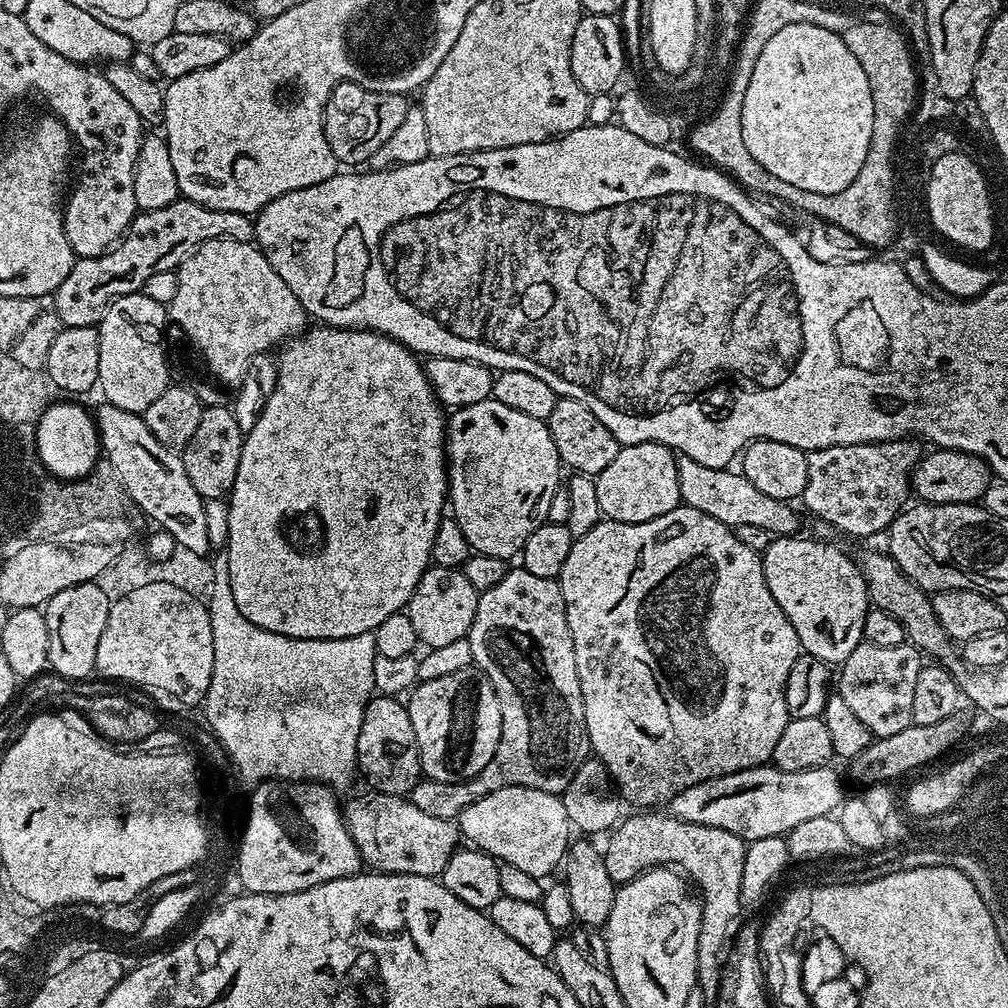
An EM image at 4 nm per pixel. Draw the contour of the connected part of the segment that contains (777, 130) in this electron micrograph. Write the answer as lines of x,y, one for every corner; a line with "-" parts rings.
823,23
791,24
782,26
782,30
772,32
765,39
762,50
754,62
750,82
746,86
740,121
746,150
750,150
750,154
754,154
758,163
766,170
770,170
770,174
782,178
782,182
790,182
790,186
798,186
798,190
810,190
813,194
838,194
838,190
846,190
846,186
850,186
850,182
858,178
858,170
862,170
862,162
866,162
866,150
870,150
870,138
874,134
874,98
870,98
870,82
866,82
866,73
863,72
858,58
850,54
850,46
846,46
843,35
832,33

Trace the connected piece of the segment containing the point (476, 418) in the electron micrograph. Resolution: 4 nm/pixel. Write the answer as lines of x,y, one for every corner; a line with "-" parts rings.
491,398
457,408
446,420
446,464
450,512
458,526
462,526
462,534
466,534
473,553
502,558
505,562
511,561
511,556
519,557
526,538
547,521
550,498
554,498
562,484
560,455
547,423
519,410
510,410
510,406
502,406
502,402

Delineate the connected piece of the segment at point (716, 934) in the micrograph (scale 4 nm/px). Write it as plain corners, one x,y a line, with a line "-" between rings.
640,810
637,816
625,815
620,823
612,829
607,837
608,845
603,845
606,871
617,886
630,882
634,877
651,868
663,868
675,866
681,873
686,874
687,879
700,887
698,896
700,899
700,929
698,930
698,970
696,971
696,983
705,993
712,994
720,987
720,977
723,976
728,960
732,957
732,950
736,946
736,935
740,932
742,923
742,905
740,903
740,891
742,890
742,866
744,865
744,850
746,842
730,830
718,830
714,826
698,826
690,822
682,822
678,818
661,814
656,810

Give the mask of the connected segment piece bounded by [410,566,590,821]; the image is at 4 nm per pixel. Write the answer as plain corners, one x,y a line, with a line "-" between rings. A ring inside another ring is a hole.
523,566
513,567
504,577
498,586
490,586
490,590
479,593
478,606
474,610
474,622
470,626
467,637
472,651
472,662
475,667
484,673
485,678
494,686
494,694
498,698
498,710
502,710
502,734
498,738
498,750
494,750
494,758
486,762
486,766
474,778
463,780
457,784
447,784
421,778
410,793
410,799
414,806
418,806
423,813
430,814
431,817
442,818
455,821
478,798
486,798
486,794
494,794
494,790
503,788
533,788
543,792
554,792
563,794
566,786
570,786
570,778
578,774
580,767
590,759
590,749
588,746
588,731
586,730
586,714
584,713
584,703
582,702
582,686
578,682
578,666
574,666
574,638
570,638
570,626
566,622
566,606
562,598
559,579
538,578
538,574
530,574

